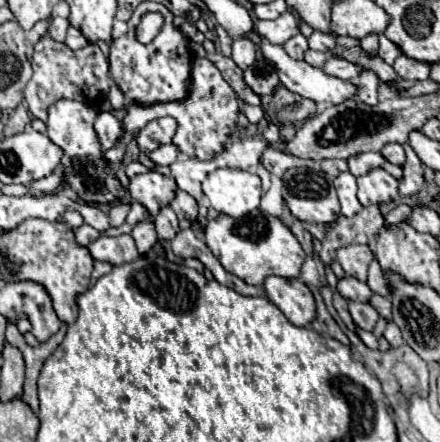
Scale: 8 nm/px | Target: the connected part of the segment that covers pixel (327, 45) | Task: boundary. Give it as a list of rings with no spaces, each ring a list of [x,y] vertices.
[[[315,30],[311,36],[309,36],[309,48],[313,50],[321,50],[321,52],[329,52],[331,50],[331,44],[335,44],[335,36],[331,34],[323,34],[319,30]]]

